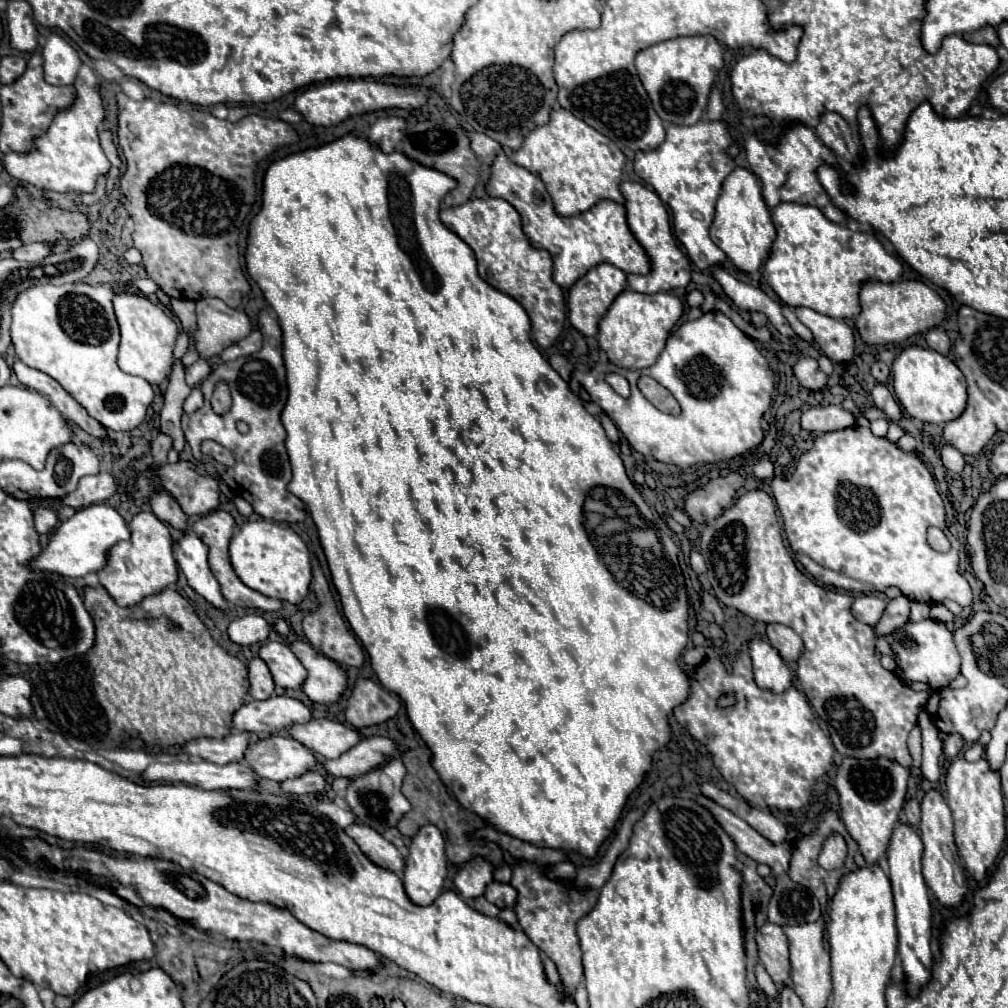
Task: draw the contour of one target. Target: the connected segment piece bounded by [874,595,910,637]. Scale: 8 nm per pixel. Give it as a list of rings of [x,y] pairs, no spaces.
[[[904,595],[892,599],[888,603],[880,623],[874,627],[876,635],[882,637],[882,635],[888,635],[888,633],[904,627],[904,623],[908,623],[908,613],[910,613],[910,601]]]

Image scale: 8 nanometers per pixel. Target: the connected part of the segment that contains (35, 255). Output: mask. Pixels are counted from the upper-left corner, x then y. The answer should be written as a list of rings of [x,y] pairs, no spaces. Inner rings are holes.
[[[30,243],[24,247],[18,247],[12,257],[26,263],[38,263],[40,259],[52,255],[52,243]]]

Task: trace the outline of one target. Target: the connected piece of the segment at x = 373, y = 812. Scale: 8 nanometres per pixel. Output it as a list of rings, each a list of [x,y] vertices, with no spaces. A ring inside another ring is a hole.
[[[390,759],[386,765],[372,769],[356,779],[350,781],[344,801],[348,803],[350,811],[354,813],[356,821],[360,825],[368,825],[372,829],[376,829],[378,833],[384,833],[386,829],[392,829],[398,825],[398,821],[410,811],[410,803],[408,799],[400,793],[402,787],[402,779],[406,775],[406,767],[400,759]]]

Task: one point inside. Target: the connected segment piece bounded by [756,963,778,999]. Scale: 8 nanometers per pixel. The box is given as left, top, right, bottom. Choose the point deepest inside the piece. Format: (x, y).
(764, 981)

